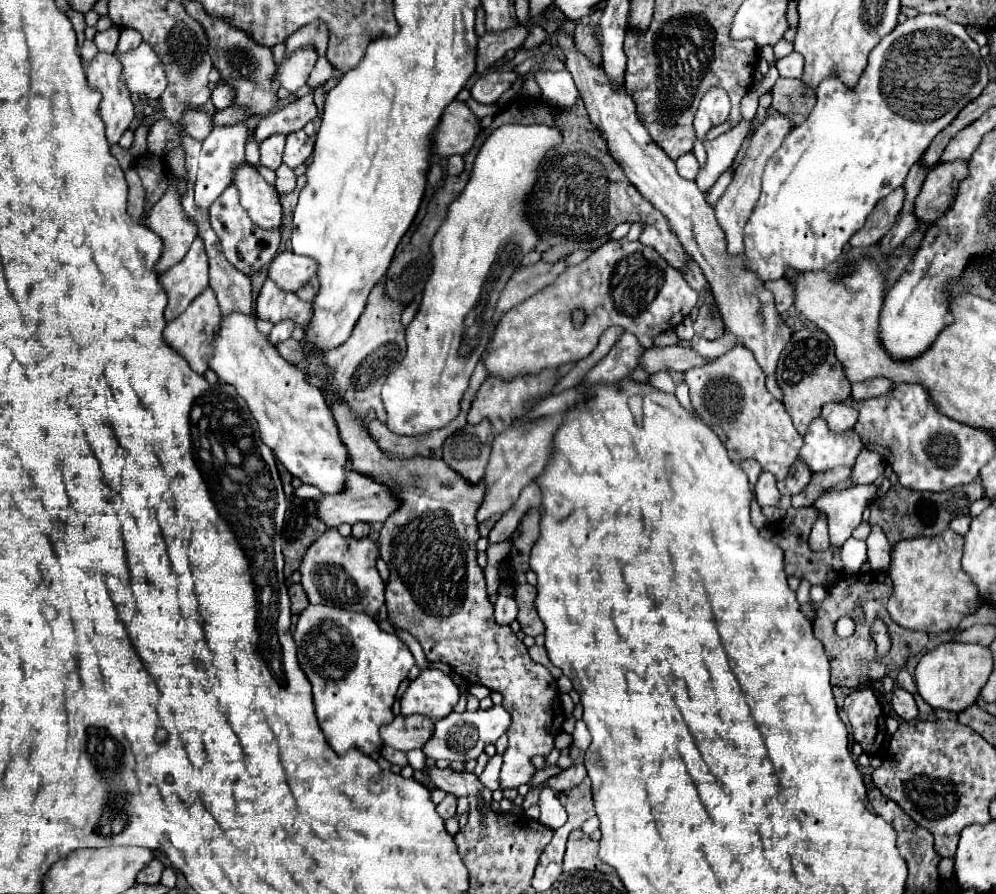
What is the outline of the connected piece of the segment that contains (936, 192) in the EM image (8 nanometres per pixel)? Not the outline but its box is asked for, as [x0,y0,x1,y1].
[915,163,967,223]

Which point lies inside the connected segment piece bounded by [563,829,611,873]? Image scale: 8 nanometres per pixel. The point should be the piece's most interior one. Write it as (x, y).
(581, 853)

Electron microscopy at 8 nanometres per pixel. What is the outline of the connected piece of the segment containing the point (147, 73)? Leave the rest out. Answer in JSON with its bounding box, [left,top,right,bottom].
[115,43,167,101]

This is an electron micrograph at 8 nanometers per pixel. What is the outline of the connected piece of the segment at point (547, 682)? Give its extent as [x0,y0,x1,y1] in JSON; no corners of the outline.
[333,407,563,785]

